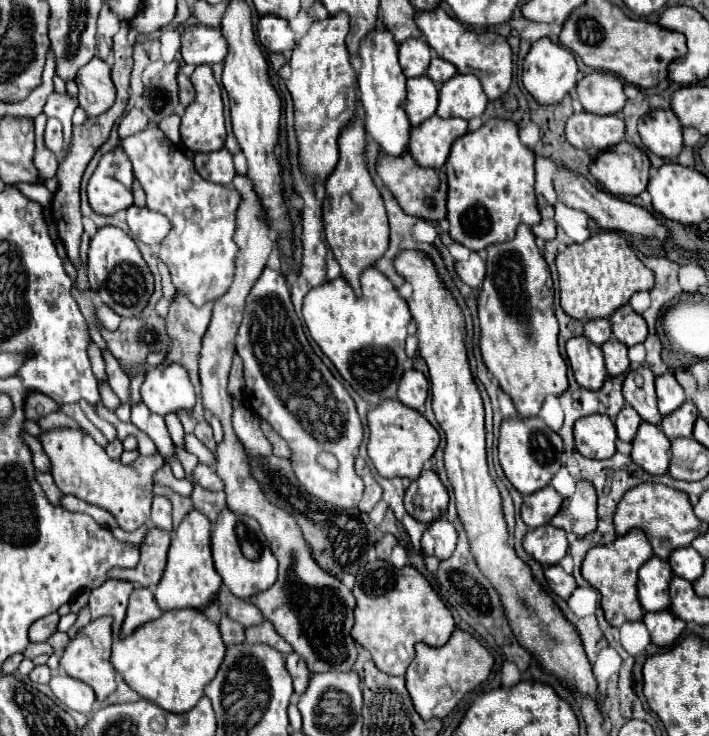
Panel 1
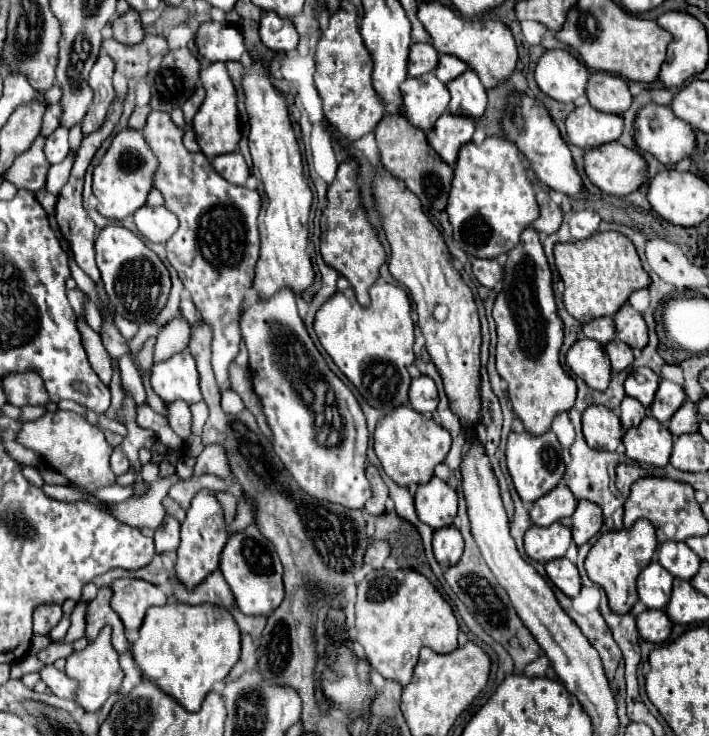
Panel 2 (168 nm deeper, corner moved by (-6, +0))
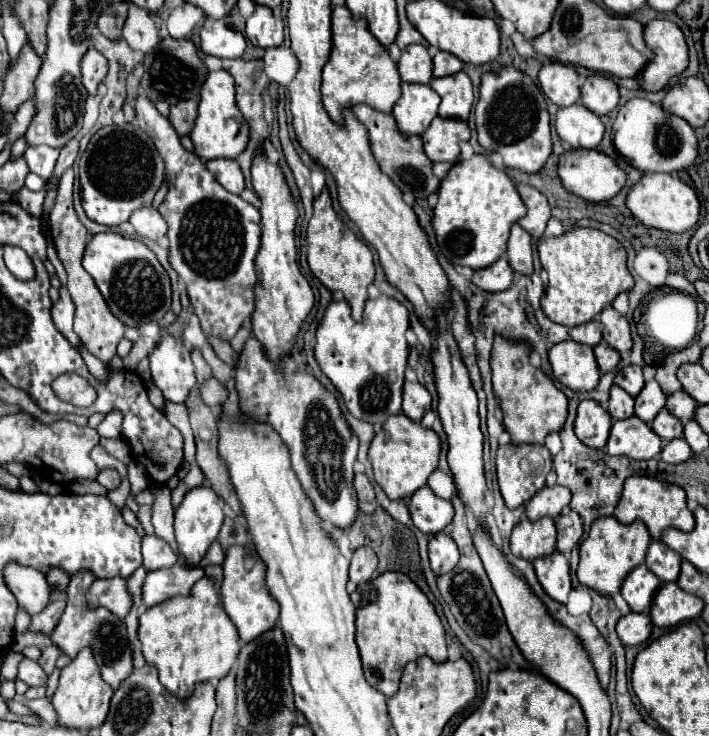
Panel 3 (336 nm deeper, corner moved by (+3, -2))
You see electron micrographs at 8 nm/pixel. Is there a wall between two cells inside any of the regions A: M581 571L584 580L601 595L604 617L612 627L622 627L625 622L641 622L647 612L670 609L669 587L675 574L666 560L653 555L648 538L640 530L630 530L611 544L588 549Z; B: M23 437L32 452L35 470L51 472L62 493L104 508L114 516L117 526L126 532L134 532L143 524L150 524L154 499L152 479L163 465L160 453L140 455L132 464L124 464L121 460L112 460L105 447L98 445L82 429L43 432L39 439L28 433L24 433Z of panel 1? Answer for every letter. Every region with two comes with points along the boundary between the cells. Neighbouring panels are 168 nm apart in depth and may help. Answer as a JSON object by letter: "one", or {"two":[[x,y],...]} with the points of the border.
{"A":{"two":[[652,554],[637,570],[637,596],[645,612]]},"B":{"two":[[39,439],[42,449],[49,459],[51,471]]}}

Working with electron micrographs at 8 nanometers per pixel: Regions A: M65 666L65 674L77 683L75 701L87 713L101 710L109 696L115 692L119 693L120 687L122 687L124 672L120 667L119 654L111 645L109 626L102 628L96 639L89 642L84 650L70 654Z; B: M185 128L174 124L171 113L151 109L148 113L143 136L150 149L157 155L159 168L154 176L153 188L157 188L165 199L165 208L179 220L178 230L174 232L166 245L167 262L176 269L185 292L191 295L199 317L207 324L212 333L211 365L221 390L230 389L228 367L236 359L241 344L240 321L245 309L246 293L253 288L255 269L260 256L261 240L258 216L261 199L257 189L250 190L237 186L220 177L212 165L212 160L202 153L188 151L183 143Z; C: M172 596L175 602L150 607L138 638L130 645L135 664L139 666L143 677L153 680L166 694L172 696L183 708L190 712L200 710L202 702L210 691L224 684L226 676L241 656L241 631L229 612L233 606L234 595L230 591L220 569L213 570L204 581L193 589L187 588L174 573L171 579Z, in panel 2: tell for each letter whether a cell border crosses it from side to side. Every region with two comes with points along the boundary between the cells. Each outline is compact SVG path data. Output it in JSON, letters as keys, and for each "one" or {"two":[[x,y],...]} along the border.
{"A":"one","B":"one","C":{"two":[[175,602],[182,601],[195,604],[209,601],[215,604],[222,604],[228,611]]}}

